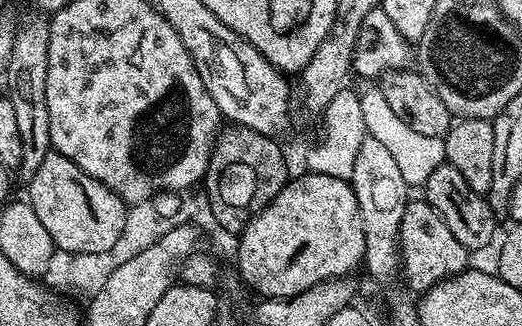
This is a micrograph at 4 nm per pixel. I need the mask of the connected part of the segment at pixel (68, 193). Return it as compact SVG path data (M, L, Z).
M50 150L48 157L28 180L30 195L28 201L36 209L48 237L52 237L55 248L68 253L104 253L110 251L124 230L128 221L128 205L115 191L108 189L96 177L88 177L68 157L56 150Z

